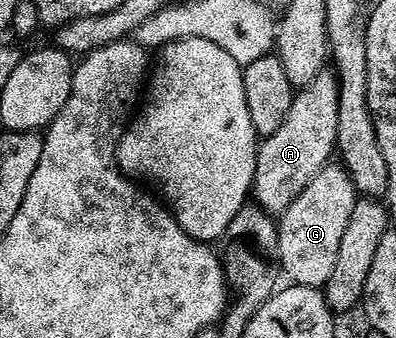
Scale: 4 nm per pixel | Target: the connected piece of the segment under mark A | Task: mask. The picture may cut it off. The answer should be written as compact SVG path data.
M323 70L294 94L294 101L284 114L276 134L265 137L258 145L254 167L253 191L265 212L280 214L297 192L331 159L338 139L338 78L333 71Z

